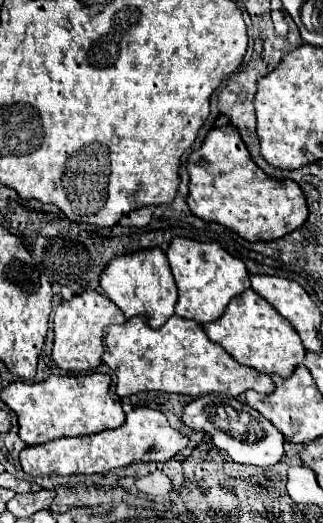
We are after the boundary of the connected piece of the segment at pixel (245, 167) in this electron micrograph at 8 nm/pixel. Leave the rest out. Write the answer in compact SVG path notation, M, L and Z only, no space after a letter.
M225 125L211 129L203 145L187 159L191 213L203 221L219 223L247 241L273 241L307 221L307 203L301 187L295 181L281 181L265 175L251 161L245 143L235 127Z

